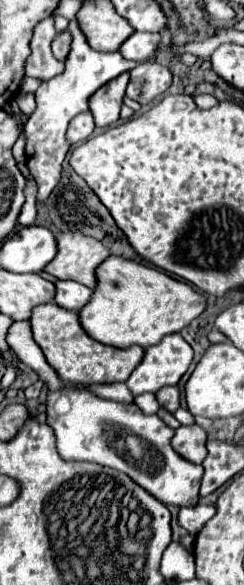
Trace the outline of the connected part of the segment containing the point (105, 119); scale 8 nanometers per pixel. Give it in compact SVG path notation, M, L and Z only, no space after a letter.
M130 73L118 75L118 79L112 79L90 97L90 111L94 115L96 127L108 127L118 121L128 77Z

